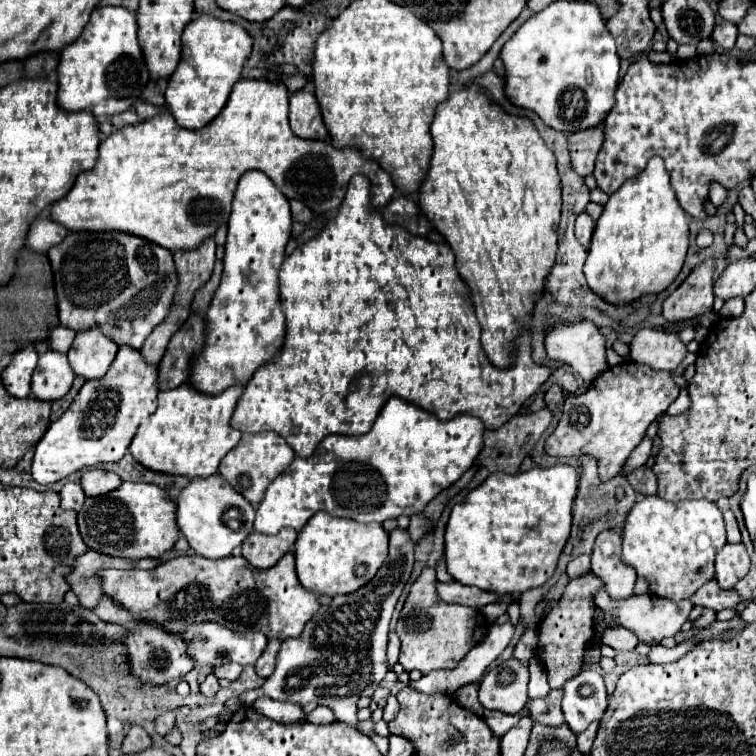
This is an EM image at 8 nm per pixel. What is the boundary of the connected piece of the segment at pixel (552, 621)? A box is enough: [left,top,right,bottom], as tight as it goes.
[536,573,602,689]

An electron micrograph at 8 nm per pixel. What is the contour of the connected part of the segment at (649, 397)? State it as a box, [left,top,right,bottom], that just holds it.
[546,361,680,481]

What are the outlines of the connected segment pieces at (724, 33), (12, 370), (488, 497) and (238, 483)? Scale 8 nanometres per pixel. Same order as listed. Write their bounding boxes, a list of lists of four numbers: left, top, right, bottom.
[[712,21,738,51],[2,343,38,397],[446,465,578,593],[218,431,296,505]]

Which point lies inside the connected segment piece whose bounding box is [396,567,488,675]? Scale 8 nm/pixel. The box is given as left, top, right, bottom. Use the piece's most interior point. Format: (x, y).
(435, 635)

